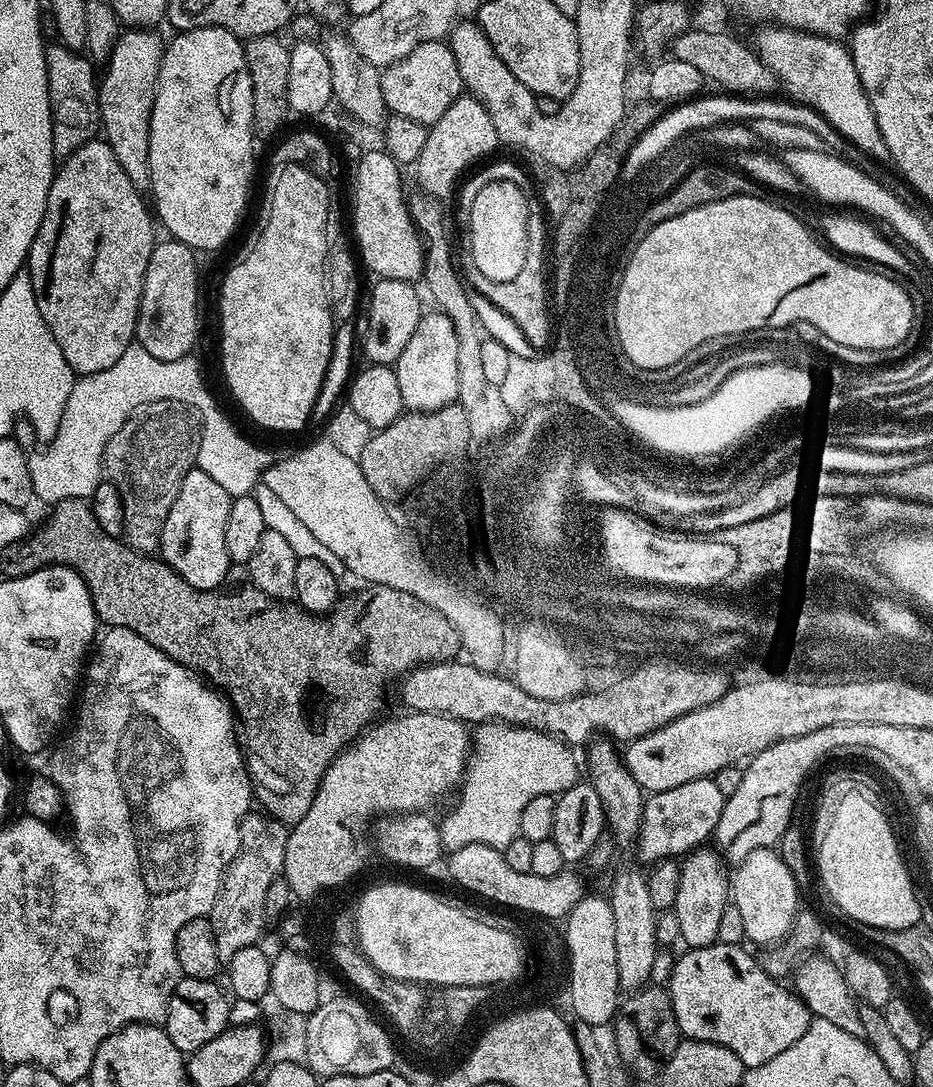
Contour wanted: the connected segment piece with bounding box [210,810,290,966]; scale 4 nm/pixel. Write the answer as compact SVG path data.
M260 810L249 811L247 816L240 819L240 849L232 859L232 865L224 873L220 893L210 913L214 946L218 946L221 965L226 966L230 958L238 954L238 950L246 950L246 946L261 939L259 936L266 926L263 914L266 890L269 889L270 882L284 871L289 831L289 825Z

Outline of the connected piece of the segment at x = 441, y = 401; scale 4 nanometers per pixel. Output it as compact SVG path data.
M439 310L425 311L420 317L414 335L406 345L406 350L395 362L398 390L402 390L402 402L405 409L413 412L433 412L447 404L457 403L458 394L458 334L454 334L454 324L446 314Z

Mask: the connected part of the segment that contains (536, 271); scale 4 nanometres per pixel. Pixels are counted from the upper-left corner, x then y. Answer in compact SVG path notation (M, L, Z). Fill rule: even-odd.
M493 159L491 162L488 162L493 162L493 164L488 164L485 166L485 177L487 177L488 180L505 180L506 182L514 182L518 186L518 190L522 190L522 194L526 198L526 214L528 215L528 217L526 218L526 262L522 262L522 270L518 270L518 278L510 278L510 282L487 282L483 285L482 291L486 298L490 298L490 302L494 302L494 306L498 306L498 310L502 310L502 314L507 314L508 317L514 318L515 324L518 325L518 330L522 330L526 334L526 342L530 342L530 346L534 346L537 350L544 350L547 349L550 344L550 296L549 293L546 291L546 279L540 275L540 251L546 247L546 241L549 239L550 236L549 229L546 227L546 208L545 205L542 203L541 197L538 195L538 190L536 194L535 182L532 181L531 178L528 177L527 174L524 173L518 165L511 164L511 162L508 160L495 160L496 159Z

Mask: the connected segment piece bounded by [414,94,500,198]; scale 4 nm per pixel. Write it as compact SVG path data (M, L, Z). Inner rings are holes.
M462 94L453 102L450 110L446 110L446 114L442 114L442 118L428 128L426 144L422 146L414 165L416 180L427 195L444 198L455 186L464 168L470 167L479 156L491 157L491 152L499 144L494 122L490 122L490 114L486 114L486 106L482 106L482 102L478 102L471 94Z

